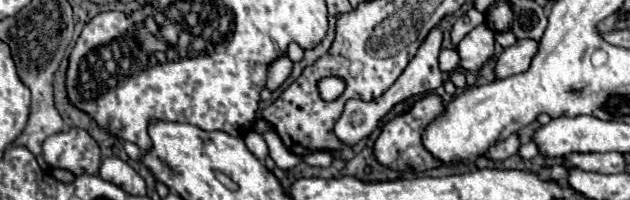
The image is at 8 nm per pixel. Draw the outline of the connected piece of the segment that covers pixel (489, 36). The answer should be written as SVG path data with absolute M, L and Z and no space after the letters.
M480 23L468 35L464 35L456 49L460 53L460 65L468 71L476 71L494 53L494 31L486 23Z

